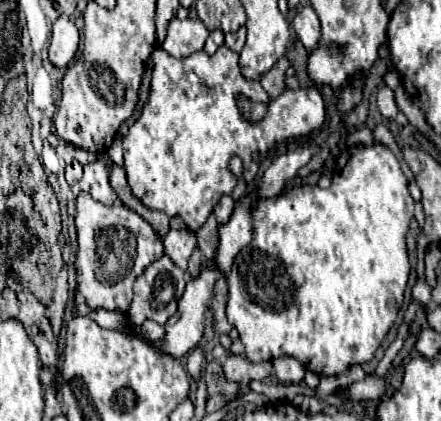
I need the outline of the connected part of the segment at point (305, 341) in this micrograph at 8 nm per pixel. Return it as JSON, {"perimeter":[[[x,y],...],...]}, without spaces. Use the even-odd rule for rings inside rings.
{"perimeter":[[[372,144],[372,146],[354,146],[354,150],[346,150],[338,158],[338,166],[334,168],[334,178],[330,188],[320,188],[320,186],[298,186],[288,190],[286,194],[280,194],[270,200],[260,200],[254,212],[254,240],[248,244],[244,250],[234,260],[232,270],[226,274],[226,282],[230,288],[228,296],[228,306],[226,306],[226,316],[228,322],[238,330],[242,344],[246,346],[246,356],[250,362],[264,362],[264,360],[274,360],[278,356],[292,356],[304,368],[312,370],[318,376],[334,376],[346,372],[354,364],[364,364],[374,358],[374,352],[378,350],[380,342],[388,334],[390,326],[396,320],[398,308],[404,300],[404,288],[408,282],[410,274],[410,264],[408,264],[408,250],[406,250],[406,232],[408,224],[414,218],[414,200],[408,192],[408,182],[400,170],[398,160],[394,154],[382,146],[382,144]]]}

